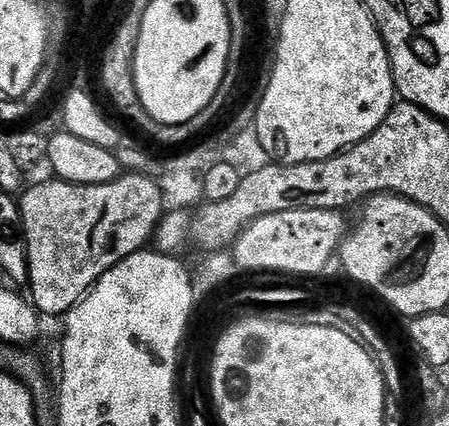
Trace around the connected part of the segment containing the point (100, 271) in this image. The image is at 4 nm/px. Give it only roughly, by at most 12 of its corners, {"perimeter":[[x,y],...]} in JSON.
{"perimeter":[[152,176],[20,194],[38,314],[64,318],[154,240]]}

